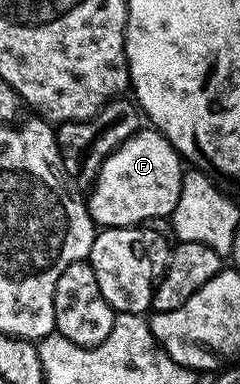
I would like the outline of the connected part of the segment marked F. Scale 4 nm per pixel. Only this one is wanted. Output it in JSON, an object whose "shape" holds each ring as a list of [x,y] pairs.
{"shape":[[[141,128],[129,140],[122,142],[103,161],[99,174],[89,187],[86,195],[87,211],[96,227],[133,226],[146,218],[170,219],[181,196],[181,184],[185,173],[179,153],[169,144],[160,130]]]}

